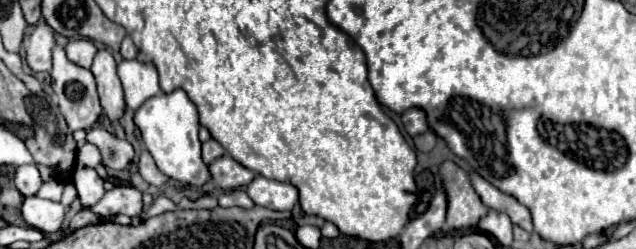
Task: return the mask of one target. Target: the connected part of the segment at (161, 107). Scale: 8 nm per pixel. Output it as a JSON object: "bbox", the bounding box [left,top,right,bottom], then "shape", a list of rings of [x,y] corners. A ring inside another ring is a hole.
{"bbox":[134,89,210,187],"shape":[[[174,89],[172,93],[158,93],[156,97],[142,103],[134,113],[134,125],[140,129],[146,149],[164,175],[180,183],[198,187],[210,179],[208,167],[204,165],[200,155],[198,111],[182,89]]]}

